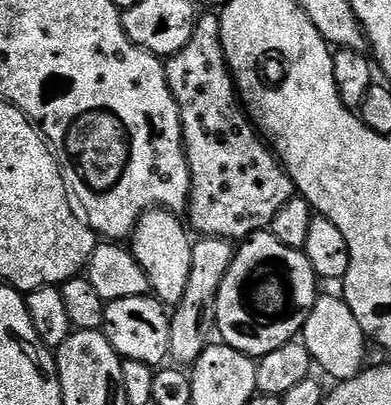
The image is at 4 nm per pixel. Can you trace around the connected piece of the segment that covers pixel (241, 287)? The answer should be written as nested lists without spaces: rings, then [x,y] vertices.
[[[257,232],[251,238],[239,243],[234,260],[226,272],[226,280],[222,280],[222,288],[218,292],[216,305],[216,330],[222,337],[223,345],[247,354],[249,358],[258,360],[274,348],[282,348],[282,344],[293,341],[303,331],[306,320],[314,308],[318,291],[318,279],[314,268],[310,268],[310,260],[303,250],[286,248],[271,232]]]

